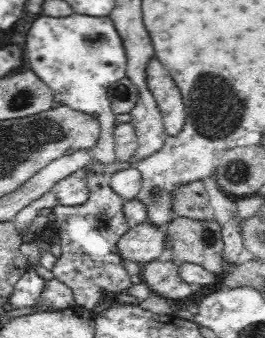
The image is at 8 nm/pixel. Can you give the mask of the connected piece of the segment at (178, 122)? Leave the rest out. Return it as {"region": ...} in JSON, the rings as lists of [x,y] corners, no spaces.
{"region":[[[155,55],[147,65],[146,82],[162,113],[167,136],[177,136],[183,130],[186,120],[182,93],[169,71]]]}

